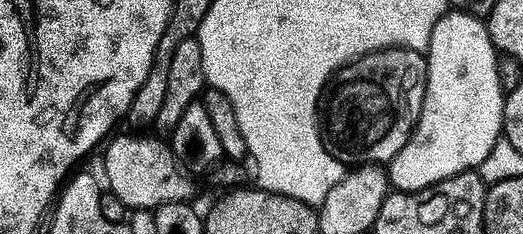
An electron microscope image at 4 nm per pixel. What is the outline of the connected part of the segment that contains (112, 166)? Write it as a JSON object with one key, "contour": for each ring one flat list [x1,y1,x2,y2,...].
{"contour":[[120,136,107,145,108,153,104,156,107,187,129,210,164,210,191,201,188,199,192,196,193,181,186,175,171,147,163,139,155,139,151,140,148,136]]}

